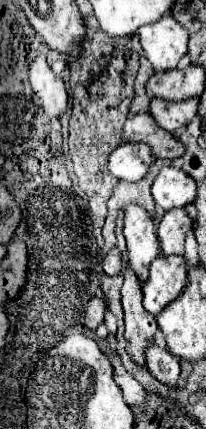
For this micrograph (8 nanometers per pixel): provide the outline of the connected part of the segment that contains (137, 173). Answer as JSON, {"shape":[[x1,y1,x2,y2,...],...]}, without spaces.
{"shape":[[121,143,109,155,109,171,121,181,141,181,155,157,147,143]]}

